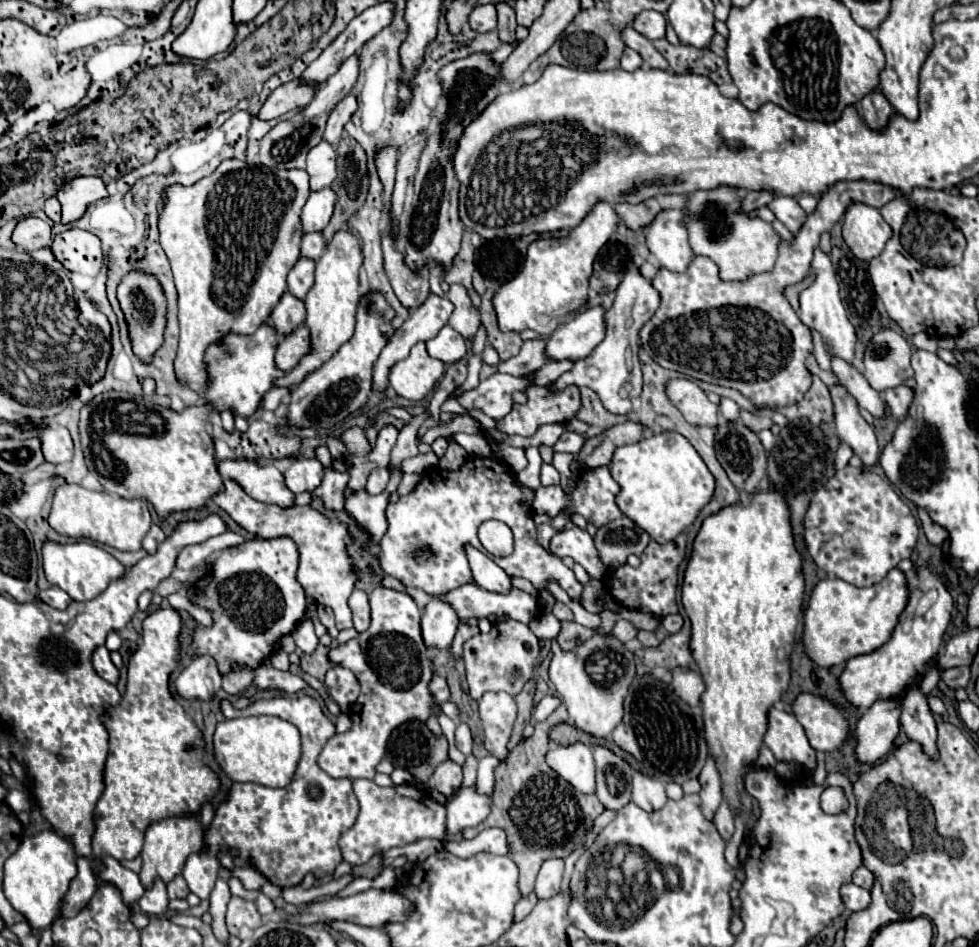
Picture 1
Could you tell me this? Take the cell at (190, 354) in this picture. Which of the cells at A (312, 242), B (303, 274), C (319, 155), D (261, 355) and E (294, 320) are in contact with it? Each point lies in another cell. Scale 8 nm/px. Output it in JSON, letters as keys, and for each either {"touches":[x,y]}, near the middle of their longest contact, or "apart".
{"A":{"touches":[300,245]},"B":{"touches":[288,272]},"C":{"touches":[308,179]},"D":{"touches":[218,340]},"E":{"touches":[276,304]}}

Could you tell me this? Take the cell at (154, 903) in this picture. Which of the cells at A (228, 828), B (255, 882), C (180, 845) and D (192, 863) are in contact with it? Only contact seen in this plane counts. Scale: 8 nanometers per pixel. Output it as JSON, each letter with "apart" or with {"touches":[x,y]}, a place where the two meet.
{"A":"apart","B":"apart","C":{"touches":[154,882]},"D":"apart"}

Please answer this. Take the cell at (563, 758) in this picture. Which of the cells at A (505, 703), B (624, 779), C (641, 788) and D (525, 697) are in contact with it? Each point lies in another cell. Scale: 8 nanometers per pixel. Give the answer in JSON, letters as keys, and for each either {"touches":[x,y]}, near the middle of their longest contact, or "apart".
{"A":"apart","B":{"touches":[595,769]},"C":"apart","D":"apart"}

